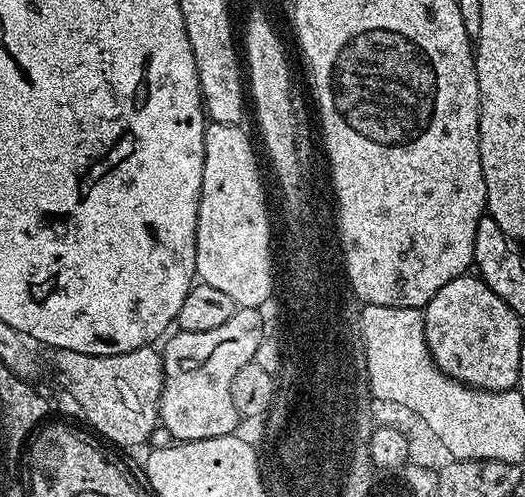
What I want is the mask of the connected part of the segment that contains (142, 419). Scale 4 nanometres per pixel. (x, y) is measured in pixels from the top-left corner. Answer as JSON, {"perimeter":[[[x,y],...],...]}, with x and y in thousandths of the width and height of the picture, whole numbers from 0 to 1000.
{"perimeter":[[[278,696],[217,716],[114,704],[99,710],[110,761],[147,803],[164,849],[187,869],[187,879],[202,877],[230,901],[253,901],[286,883],[303,853],[303,809],[310,785],[310,728],[307,708],[295,702]]]}

